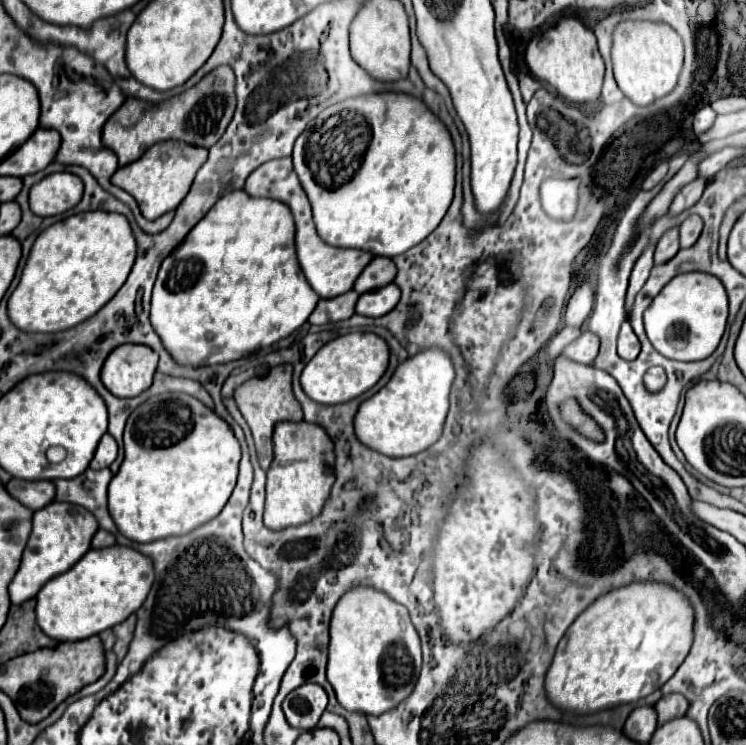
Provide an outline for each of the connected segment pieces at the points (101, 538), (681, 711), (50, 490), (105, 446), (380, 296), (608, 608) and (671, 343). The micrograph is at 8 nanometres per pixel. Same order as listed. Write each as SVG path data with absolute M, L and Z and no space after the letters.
M98 529L98 531L96 531L96 535L92 537L92 549L110 547L110 545L114 545L114 543L116 543L114 535L112 535L112 533L108 533L108 531L102 531L102 529Z
M672 693L672 695L664 695L656 705L656 715L658 715L658 727L676 719L676 717L684 717L686 715L686 709L688 709L688 701L686 697L678 695L678 693Z
M10 479L6 483L6 491L20 501L22 505L26 505L32 511L38 511L42 507L46 507L48 503L52 503L56 489L52 481L18 481L18 479Z
M106 433L100 443L98 443L98 449L96 449L96 455L90 463L90 469L104 469L104 467L110 467L114 463L118 455L118 445L114 441L114 437L110 437L110 433Z
M390 283L382 289L360 295L356 303L356 313L366 315L366 317L382 317L390 313L398 305L398 301L400 301L400 289L398 285Z
M640 581L614 589L582 611L558 643L554 661L546 673L546 697L550 697L558 709L578 715L644 699L660 689L686 659L692 645L692 625L694 611L688 599L670 585Z
M684 273L674 277L644 311L644 327L658 353L676 361L702 361L710 357L728 321L728 297L724 285L706 273Z

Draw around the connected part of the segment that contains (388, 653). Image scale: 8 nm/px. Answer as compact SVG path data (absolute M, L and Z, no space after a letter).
M354 587L338 601L330 621L328 681L344 709L364 715L394 709L414 691L420 669L420 637L404 605L372 587Z

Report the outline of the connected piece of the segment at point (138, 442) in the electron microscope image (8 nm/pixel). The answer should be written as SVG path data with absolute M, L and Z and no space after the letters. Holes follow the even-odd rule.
M186 393L150 397L128 417L124 461L108 487L108 511L118 531L136 543L186 535L214 519L228 503L236 487L238 461L240 443L212 409ZM140 415L160 415L166 423L150 421L142 431Z

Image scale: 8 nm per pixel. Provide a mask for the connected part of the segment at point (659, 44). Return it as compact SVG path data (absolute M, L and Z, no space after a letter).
M622 21L614 31L612 45L614 77L620 91L640 107L652 105L654 101L666 97L680 79L684 65L684 47L680 35L666 23L652 21Z

